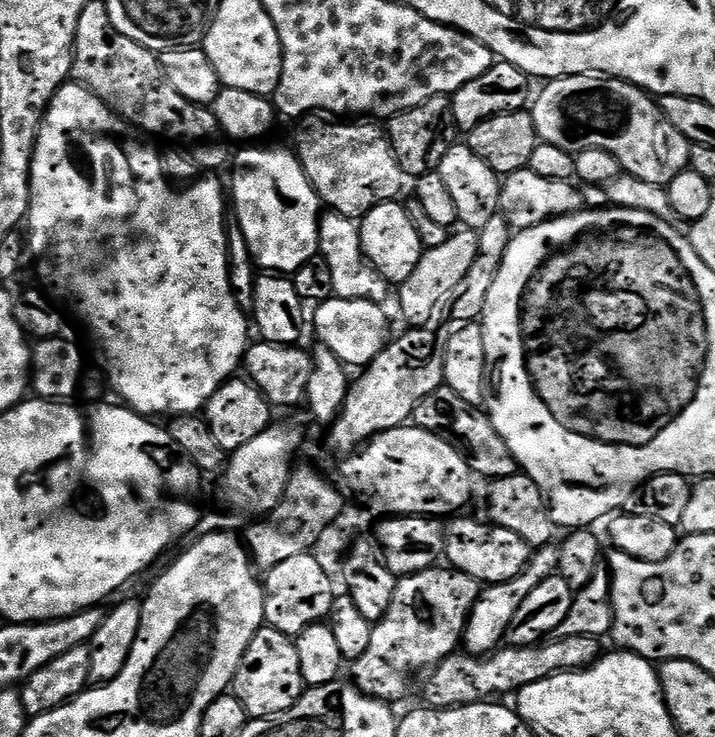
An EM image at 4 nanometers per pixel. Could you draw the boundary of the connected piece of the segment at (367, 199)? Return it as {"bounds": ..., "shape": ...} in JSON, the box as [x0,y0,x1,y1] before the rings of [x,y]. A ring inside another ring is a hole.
{"bounds":[294,114,406,222],"shape":[[[309,114],[299,121],[296,128],[296,145],[294,151],[300,159],[302,170],[308,175],[309,182],[319,194],[321,201],[331,211],[342,214],[357,222],[363,220],[374,206],[386,204],[397,199],[396,196],[404,188],[406,177],[398,158],[394,154],[392,144],[388,141],[388,133],[379,123],[360,124],[364,122],[349,122],[344,118],[329,118],[324,114]]]}

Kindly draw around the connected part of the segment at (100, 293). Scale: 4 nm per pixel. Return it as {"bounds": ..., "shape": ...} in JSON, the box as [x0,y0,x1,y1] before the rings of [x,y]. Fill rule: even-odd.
{"bounds":[26,82,250,418],"shape":[[[75,82],[62,85],[54,94],[46,110],[38,134],[38,142],[34,146],[34,158],[30,170],[32,197],[26,221],[26,244],[31,255],[33,252],[44,260],[52,260],[53,282],[64,291],[64,296],[72,303],[77,318],[88,327],[89,334],[96,339],[96,344],[100,347],[105,362],[108,363],[106,376],[110,381],[111,391],[113,388],[127,407],[133,412],[139,412],[142,416],[149,418],[190,416],[203,410],[210,397],[227,380],[237,375],[250,343],[250,337],[248,337],[250,320],[245,309],[240,307],[240,303],[232,293],[232,283],[228,273],[228,233],[226,215],[224,216],[225,185],[223,188],[216,180],[200,178],[181,187],[184,188],[181,192],[176,188],[171,188],[172,184],[165,173],[161,153],[156,153],[147,142],[149,143],[143,135],[134,131],[132,125],[124,117],[116,115],[112,109],[105,106],[104,101],[98,99],[89,88]]]}

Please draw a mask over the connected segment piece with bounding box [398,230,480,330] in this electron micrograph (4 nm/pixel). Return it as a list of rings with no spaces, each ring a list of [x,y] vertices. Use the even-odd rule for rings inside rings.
[[[472,230],[453,231],[442,242],[442,246],[425,248],[418,266],[414,266],[414,274],[406,278],[406,282],[398,285],[400,292],[400,312],[404,315],[404,320],[408,323],[407,327],[412,330],[427,329],[428,323],[432,320],[432,315],[436,312],[436,307],[443,305],[447,301],[448,295],[466,278],[470,271],[470,266],[474,266],[474,258],[478,258],[479,235]]]

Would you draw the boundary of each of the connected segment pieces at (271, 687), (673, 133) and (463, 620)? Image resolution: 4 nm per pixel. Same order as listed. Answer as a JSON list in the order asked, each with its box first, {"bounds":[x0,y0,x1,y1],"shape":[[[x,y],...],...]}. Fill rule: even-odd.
[{"bounds":[231,626,305,720],"shape":[[[267,626],[261,628],[258,634],[254,634],[250,646],[246,646],[246,654],[232,680],[231,695],[242,702],[251,719],[264,720],[290,710],[290,706],[297,704],[305,691],[295,639]]]},{"bounds":[531,74,690,186],"shape":[[[589,74],[586,76],[563,76],[557,80],[547,81],[543,85],[540,97],[531,105],[537,137],[543,143],[558,146],[573,154],[582,150],[597,148],[606,150],[618,158],[621,169],[634,178],[642,178],[642,182],[667,186],[672,179],[688,168],[690,158],[690,141],[662,114],[659,103],[644,89],[618,80],[615,76]]]},{"bounds":[351,566,480,702],"shape":[[[433,566],[401,576],[394,599],[383,620],[373,627],[370,646],[362,658],[351,661],[351,683],[375,700],[397,702],[408,692],[412,672],[431,670],[461,647],[474,602],[478,602],[480,581],[451,566]],[[457,647],[457,648],[456,648]],[[424,668],[424,669],[423,669]]]}]

